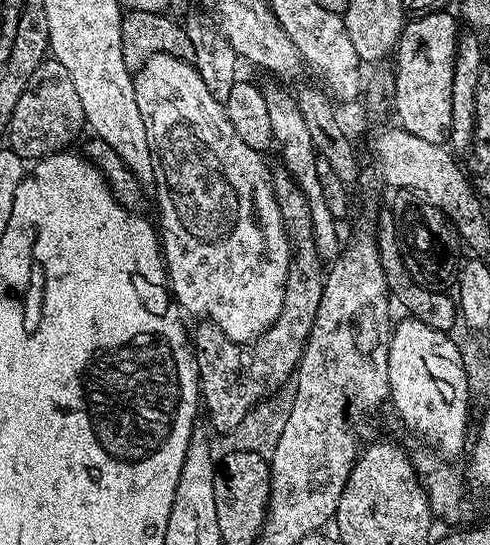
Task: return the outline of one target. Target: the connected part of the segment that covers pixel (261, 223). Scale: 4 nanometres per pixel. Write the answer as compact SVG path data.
M159 54L148 60L148 63L140 71L135 72L133 77L137 92L137 108L141 112L141 120L145 120L145 132L149 136L157 174L161 182L163 178L163 190L167 193L167 198L159 202L159 210L163 213L163 226L167 229L161 234L161 249L165 259L170 293L184 311L187 309L189 313L196 314L196 319L209 321L217 328L221 328L221 332L231 342L250 344L256 338L260 338L277 320L283 303L289 264L293 261L291 243L287 240L287 230L283 227L283 217L275 199L275 187L269 177L269 170L267 174L267 166L263 163L264 155L258 150L249 148L249 144L245 144L245 140L241 140L241 136L233 132L233 124L227 115L226 105L213 98L192 63L177 59L171 54Z

